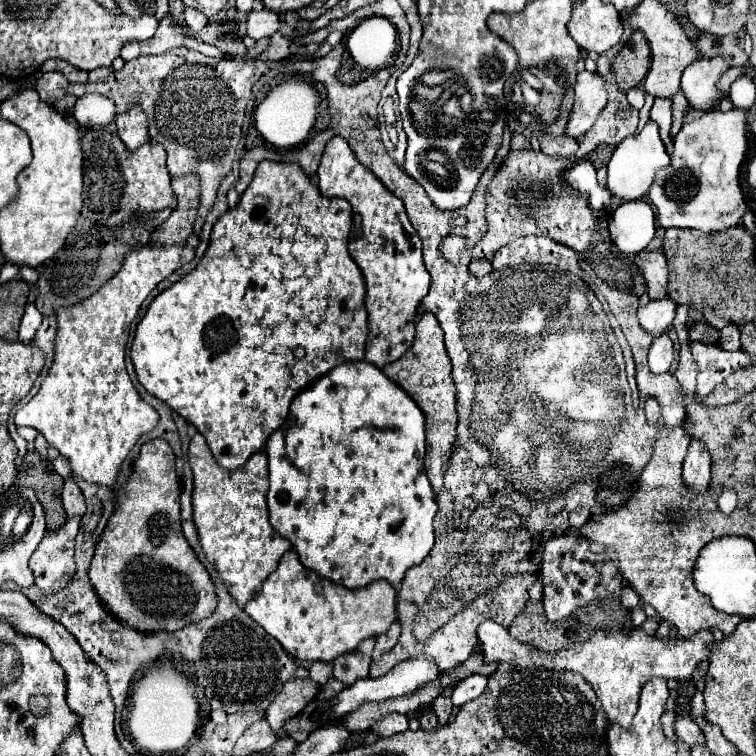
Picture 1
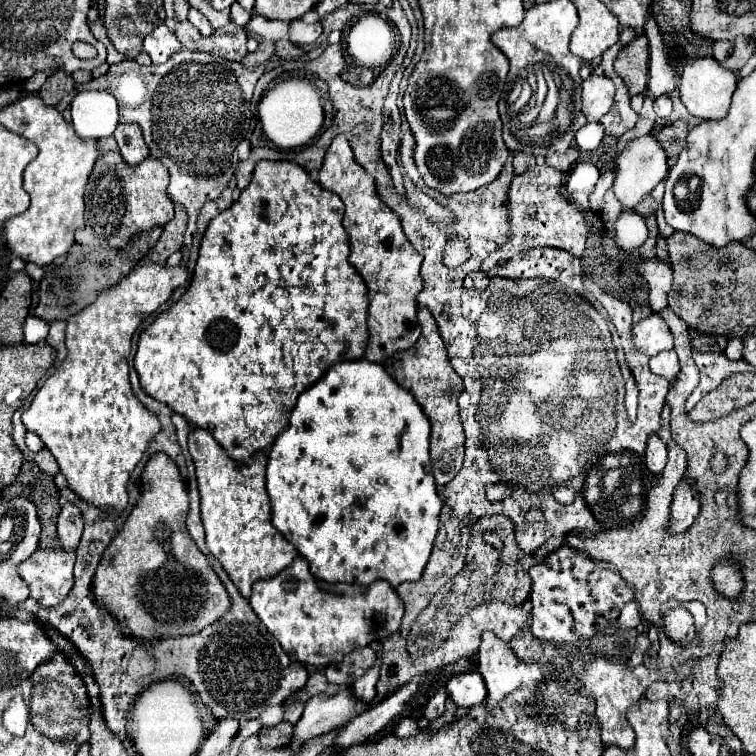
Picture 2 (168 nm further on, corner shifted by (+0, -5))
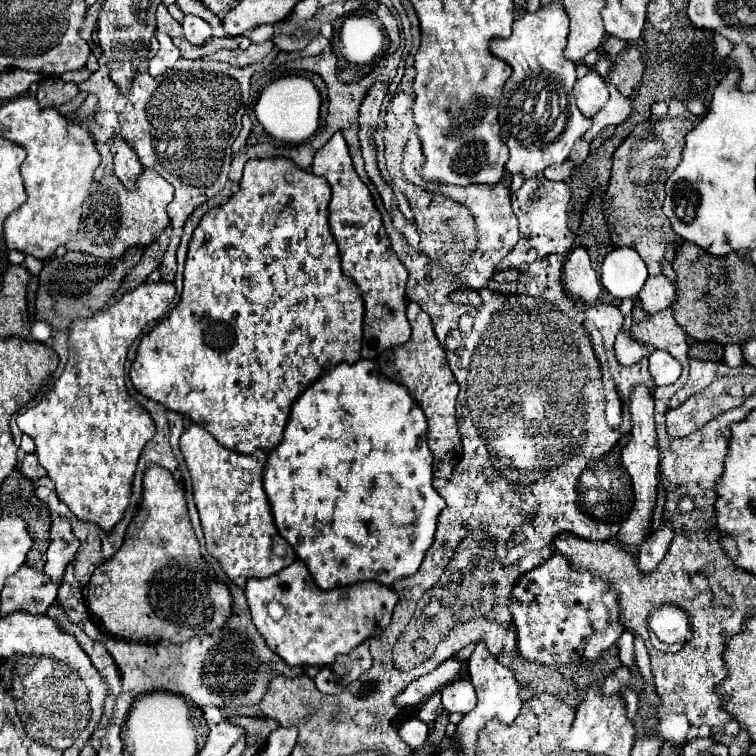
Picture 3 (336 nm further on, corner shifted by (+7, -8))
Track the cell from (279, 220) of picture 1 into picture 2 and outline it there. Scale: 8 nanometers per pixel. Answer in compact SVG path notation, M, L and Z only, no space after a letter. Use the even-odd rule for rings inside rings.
M258 161L252 173L252 181L242 191L240 199L230 209L222 211L210 221L200 241L196 271L188 291L168 311L160 313L156 321L140 335L134 367L140 375L142 389L160 403L166 403L172 411L184 415L190 423L210 431L214 439L228 451L228 455L240 463L248 463L248 459L256 451L266 451L274 443L274 439L288 427L288 417L296 405L298 395L306 391L310 385L314 385L334 363L364 357L368 345L368 289L358 271L348 263L350 243L348 233L342 227L342 215L342 199L336 193L322 189L320 183L314 183L308 171L300 165L292 161Z

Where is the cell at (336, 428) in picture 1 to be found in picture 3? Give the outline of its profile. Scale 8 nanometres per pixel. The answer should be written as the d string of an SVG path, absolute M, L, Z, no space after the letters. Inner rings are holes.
M361 358L355 364L347 364L347 362L337 364L337 368L331 368L329 372L325 372L315 384L311 384L293 402L291 416L289 416L289 422L283 432L283 440L267 456L267 464L263 468L263 488L269 498L273 520L275 520L279 534L293 546L297 558L301 558L305 562L305 566L309 568L309 572L311 572L313 580L319 584L319 588L331 590L337 586L349 586L349 584L357 584L363 580L377 580L379 584L391 586L399 578L413 576L419 570L427 548L433 544L437 516L445 508L445 500L435 492L435 488L431 484L433 482L431 472L433 472L433 456L427 446L427 420L425 420L423 410L409 396L407 388L403 388L401 384L397 384L381 374L375 360Z

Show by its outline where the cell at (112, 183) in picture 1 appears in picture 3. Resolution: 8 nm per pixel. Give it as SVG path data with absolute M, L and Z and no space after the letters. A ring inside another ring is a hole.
M145 168L137 178L135 190L129 190L117 180L117 176L105 174L89 188L89 196L83 204L81 228L75 242L67 242L69 250L93 254L99 258L121 258L127 248L135 244L151 244L167 228L169 216L165 206L173 200L173 186L165 182L157 172Z

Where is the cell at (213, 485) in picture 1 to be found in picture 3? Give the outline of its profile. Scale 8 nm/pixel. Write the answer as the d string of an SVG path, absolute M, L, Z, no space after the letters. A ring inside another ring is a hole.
M191 424L181 436L181 454L189 468L199 510L205 548L221 564L223 572L233 584L245 588L247 578L267 578L295 562L295 552L279 536L267 496L263 492L263 466L267 454L235 454L223 448L207 430Z

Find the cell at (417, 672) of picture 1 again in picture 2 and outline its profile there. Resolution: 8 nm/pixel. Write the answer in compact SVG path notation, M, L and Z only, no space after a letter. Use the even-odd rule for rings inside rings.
M344 689L336 695L314 695L308 699L300 721L294 725L290 747L298 749L304 741L328 733L338 725L344 725L356 713L356 701L350 689Z

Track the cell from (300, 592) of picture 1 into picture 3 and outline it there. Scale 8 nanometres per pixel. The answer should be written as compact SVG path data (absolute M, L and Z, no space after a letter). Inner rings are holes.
M301 560L269 578L249 580L245 596L253 624L267 640L267 646L291 666L333 664L335 656L347 654L361 642L379 636L389 626L397 604L397 592L377 582L321 590Z

